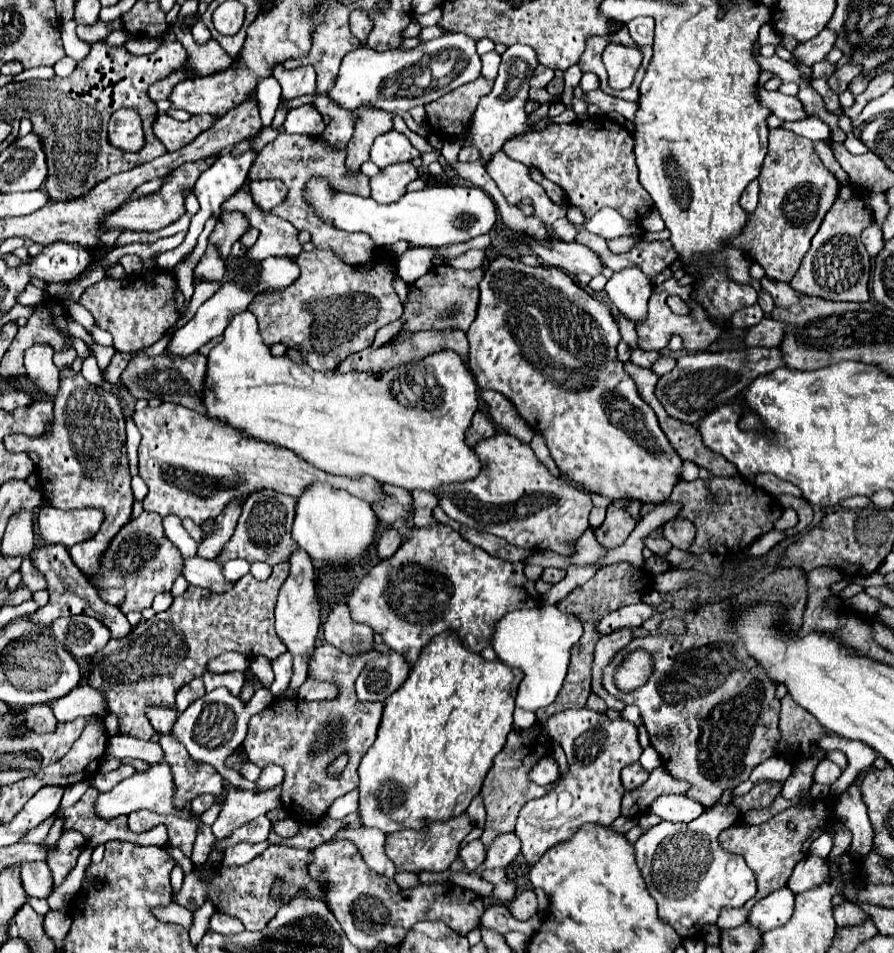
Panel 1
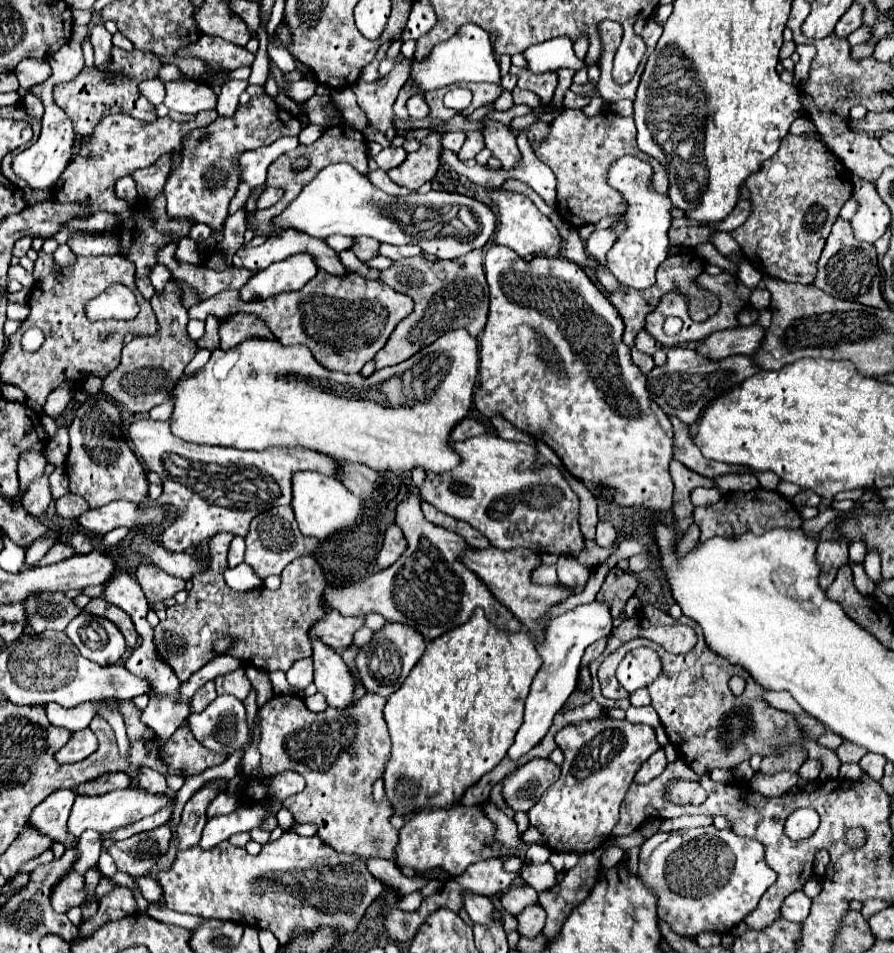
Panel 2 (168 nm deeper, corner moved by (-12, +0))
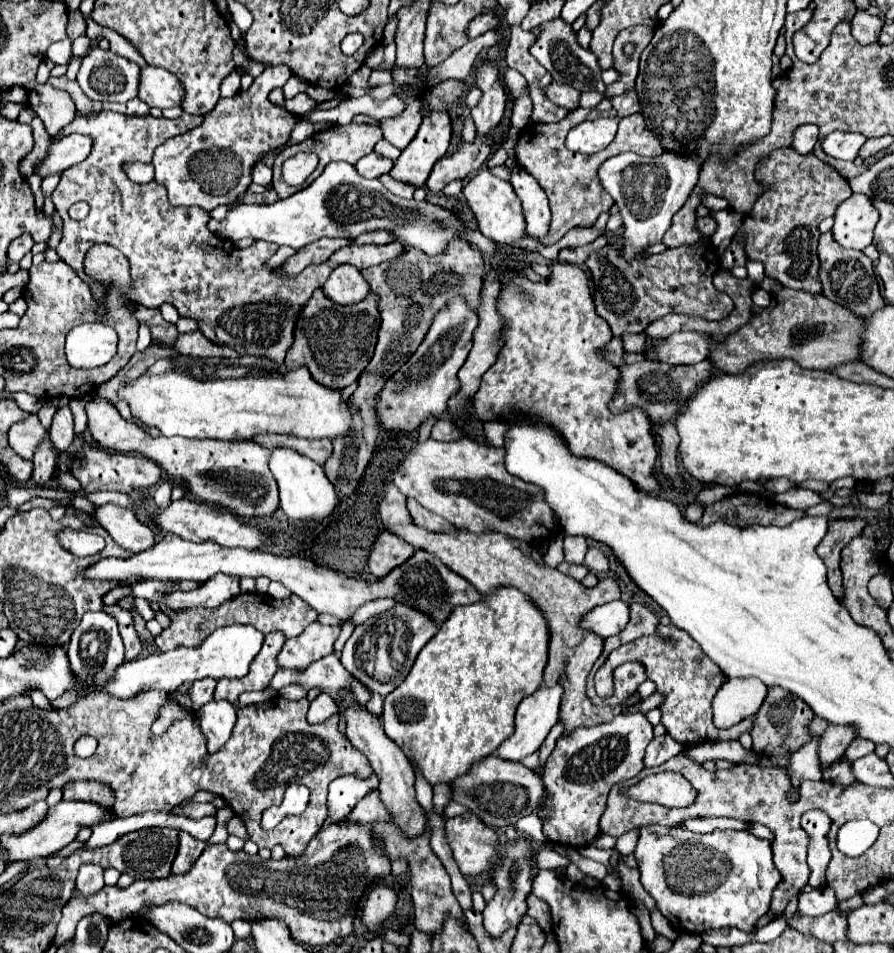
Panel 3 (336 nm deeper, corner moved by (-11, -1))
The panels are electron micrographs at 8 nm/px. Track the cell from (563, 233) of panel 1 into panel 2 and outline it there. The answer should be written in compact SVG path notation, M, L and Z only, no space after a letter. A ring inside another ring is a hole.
M597 229L591 233L591 237L587 239L585 243L585 249L591 257L595 257L603 267L607 267L607 261L605 261L605 253L611 249L611 245L615 243L615 233L611 229Z

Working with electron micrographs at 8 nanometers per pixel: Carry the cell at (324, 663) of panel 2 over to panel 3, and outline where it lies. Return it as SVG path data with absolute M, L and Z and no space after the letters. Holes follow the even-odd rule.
M348 688L338 690L340 702L338 702L338 714L346 720L346 736L348 740L370 760L370 766L374 770L374 774L380 778L380 798L384 800L384 804L388 804L388 810L392 812L392 816L396 818L396 824L404 830L406 836L418 836L424 832L426 826L426 818L422 814L420 804L414 798L414 782L416 782L416 774L414 768L410 764L410 760L404 756L404 752L400 750L398 744L394 744L380 722L380 716L372 714L366 710L366 706L356 704L352 692Z

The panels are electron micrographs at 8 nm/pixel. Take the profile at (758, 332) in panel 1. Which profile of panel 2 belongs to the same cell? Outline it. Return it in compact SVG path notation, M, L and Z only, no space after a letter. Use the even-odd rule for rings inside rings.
M759 325L717 331L697 341L695 353L711 361L719 361L731 355L749 355L761 345L763 335L765 335L765 329Z

